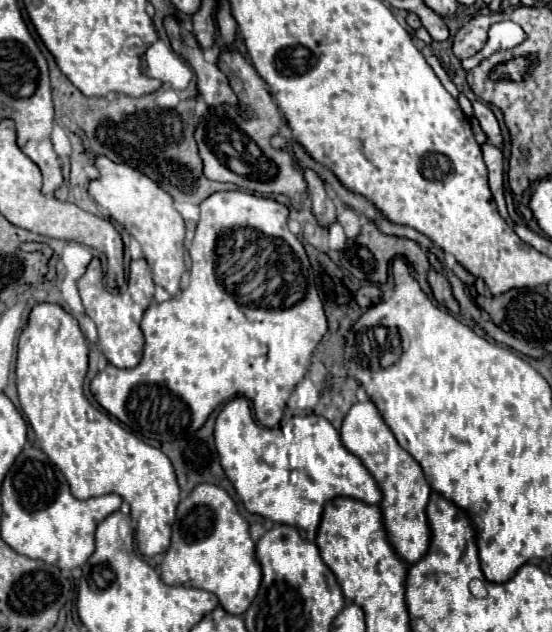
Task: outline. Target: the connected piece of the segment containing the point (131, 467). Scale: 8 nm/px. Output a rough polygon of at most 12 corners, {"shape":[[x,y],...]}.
{"shape":[[38,303],[16,387],[76,499],[116,493],[142,555],[170,547],[170,459],[92,407],[88,343]]}

